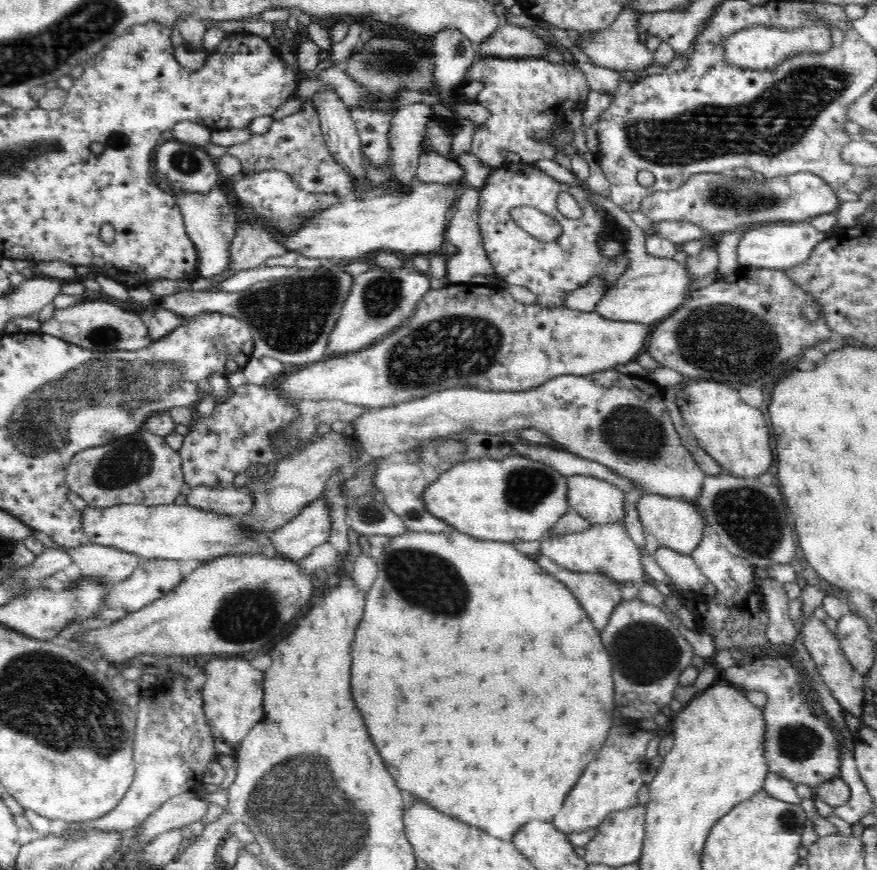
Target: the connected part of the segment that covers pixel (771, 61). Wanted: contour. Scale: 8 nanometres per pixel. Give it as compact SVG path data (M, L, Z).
M746 25L722 37L722 61L730 67L770 70L782 60L792 58L798 52L828 52L832 48L830 31L827 28L804 28L800 32L784 32L775 26Z

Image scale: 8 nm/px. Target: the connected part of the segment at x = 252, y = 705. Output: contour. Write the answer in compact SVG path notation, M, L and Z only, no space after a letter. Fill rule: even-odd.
M231 658L226 660L212 660L206 664L208 682L200 692L201 706L210 728L214 728L219 736L234 750L244 736L252 730L253 725L263 717L261 697L264 691L261 688L261 678L264 671L251 666L246 659Z

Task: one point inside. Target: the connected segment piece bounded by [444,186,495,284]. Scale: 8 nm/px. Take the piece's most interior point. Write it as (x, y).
(463, 232)

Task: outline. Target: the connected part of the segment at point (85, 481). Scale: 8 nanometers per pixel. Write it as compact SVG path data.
M138 429L126 436L113 438L106 445L81 449L80 452L74 453L65 465L65 479L71 491L97 507L124 503L142 503L153 507L169 505L180 496L180 488L185 483L180 462L177 451L165 441L165 437L152 434L146 429Z

